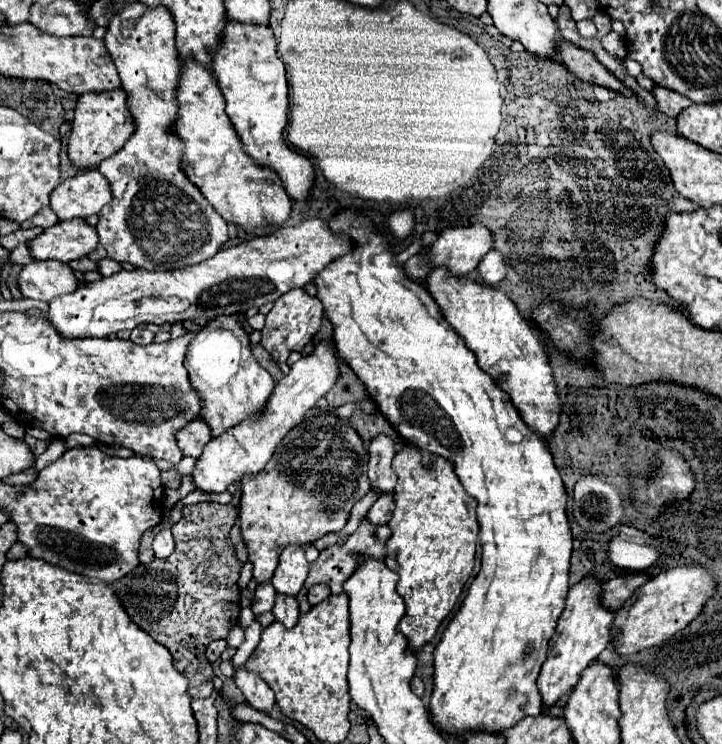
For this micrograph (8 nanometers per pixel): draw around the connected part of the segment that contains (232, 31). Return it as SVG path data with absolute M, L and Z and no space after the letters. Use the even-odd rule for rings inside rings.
M227 21L223 43L213 59L213 75L227 101L227 115L243 143L243 151L259 165L273 169L293 201L309 201L315 185L315 167L307 155L299 153L283 139L289 105L287 77L275 53L271 27L233 25L233 21Z

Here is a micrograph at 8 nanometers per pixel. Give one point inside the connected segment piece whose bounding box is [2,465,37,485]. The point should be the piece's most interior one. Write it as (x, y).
(30, 475)

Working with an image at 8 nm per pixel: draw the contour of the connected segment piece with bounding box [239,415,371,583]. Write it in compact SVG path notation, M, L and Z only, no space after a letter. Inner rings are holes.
M335 415L309 417L295 425L287 437L277 445L271 461L257 473L257 477L241 479L241 499L239 499L239 529L243 543L253 563L253 579L257 583L271 581L279 555L287 545L309 545L325 533L343 529L351 507L361 501L371 489L365 473L369 453L363 447L361 437L349 427L347 421L339 421Z

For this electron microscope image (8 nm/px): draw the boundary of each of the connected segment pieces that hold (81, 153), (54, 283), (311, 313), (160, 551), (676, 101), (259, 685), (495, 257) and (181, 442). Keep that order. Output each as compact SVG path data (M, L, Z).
M111 91L111 93L87 93L79 95L75 117L73 117L73 129L69 137L69 159L75 169L97 169L99 163L113 153L117 153L129 135L133 133L133 119L125 105L125 91Z
M33 261L25 265L19 275L19 289L23 297L45 303L73 293L77 287L79 283L73 269L61 261Z
M293 289L281 295L275 301L273 309L269 311L265 327L261 329L263 335L261 345L267 349L267 353L275 363L283 363L287 361L291 351L301 351L317 335L321 327L321 319L323 319L323 303L317 297L309 297L305 289Z
M163 529L155 535L155 539L153 539L155 557L161 557L161 559L169 557L173 553L173 547L175 547L175 543L173 543L173 535L169 529Z
M655 85L651 93L653 93L653 97L657 99L659 111L663 111L663 113L669 115L669 117L677 117L677 113L679 113L681 109L685 109L685 107L691 105L691 101L689 101L687 97L681 97L679 93L675 93L675 91L671 91L671 89L665 89L665 87L661 87L661 85Z
M239 669L235 673L235 683L243 691L243 695L251 707L255 707L261 713L269 713L273 709L275 693L261 677L257 677L255 673L249 673L245 669Z
M491 249L483 259L481 263L477 265L477 275L483 279L485 285L495 285L499 283L503 277L505 277L505 265L503 265L503 259L501 259L501 253Z
M201 419L191 421L185 429L181 429L181 433L177 433L177 445L183 451L183 455L189 455L189 457L199 457L203 447L211 439L213 439L211 429Z

